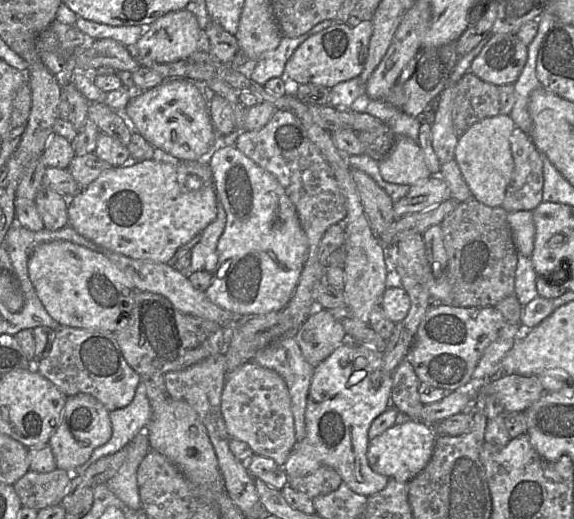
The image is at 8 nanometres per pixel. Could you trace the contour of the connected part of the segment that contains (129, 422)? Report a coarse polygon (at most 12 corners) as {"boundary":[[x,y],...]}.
{"boundary":[[142,381],[132,402],[111,411],[111,438],[72,472],[121,450],[146,430],[153,411]]}

